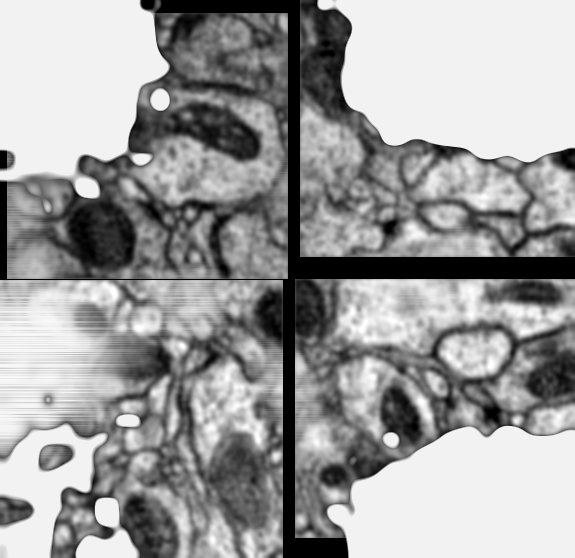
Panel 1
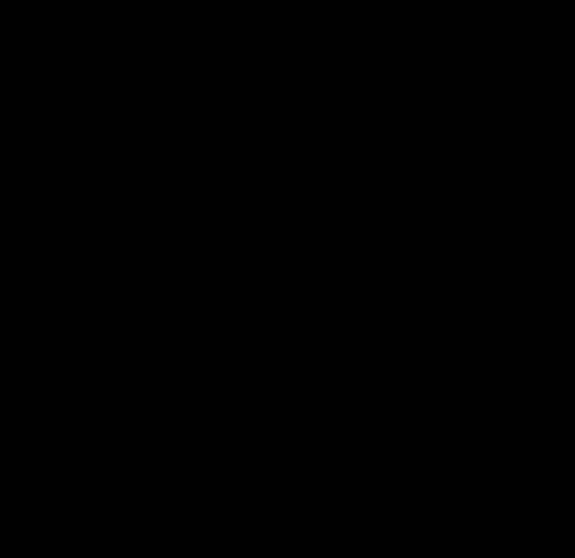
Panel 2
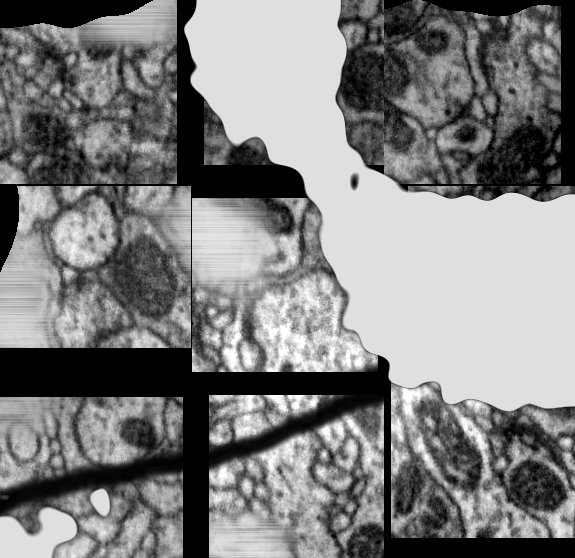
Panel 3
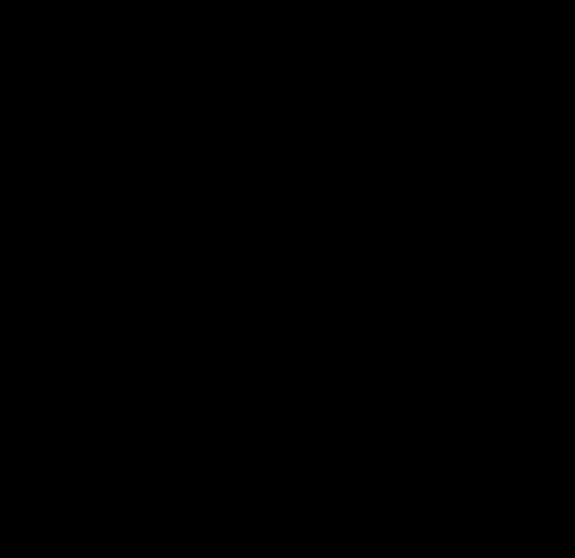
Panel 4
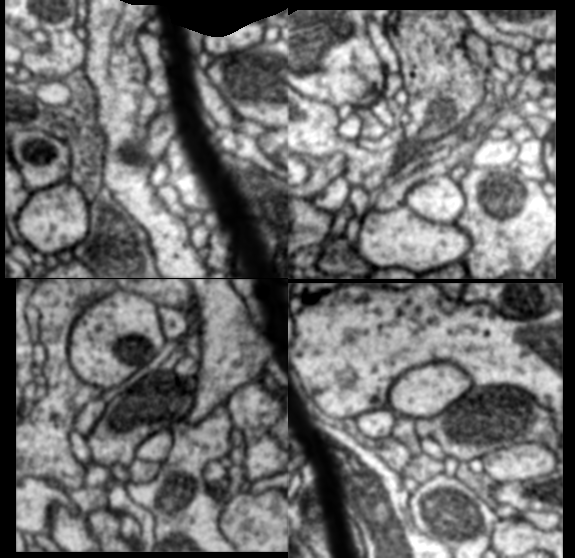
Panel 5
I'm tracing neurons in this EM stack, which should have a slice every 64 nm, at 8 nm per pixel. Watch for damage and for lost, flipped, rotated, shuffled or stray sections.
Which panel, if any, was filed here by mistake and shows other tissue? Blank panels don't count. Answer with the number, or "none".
none

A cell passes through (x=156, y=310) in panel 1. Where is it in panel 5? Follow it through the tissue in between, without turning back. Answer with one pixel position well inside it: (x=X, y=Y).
(x=186, y=368)

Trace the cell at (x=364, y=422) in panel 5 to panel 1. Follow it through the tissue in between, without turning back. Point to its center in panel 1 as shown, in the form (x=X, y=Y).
(x=439, y=385)

